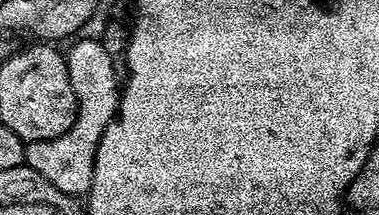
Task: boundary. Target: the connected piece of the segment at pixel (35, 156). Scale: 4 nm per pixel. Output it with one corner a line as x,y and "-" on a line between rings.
76,38
70,44
72,47
66,48
65,51
67,68
69,69
69,85
73,85
73,93
77,97
77,105
79,106
73,125
69,125
69,129
65,133
61,133
61,137
53,137
49,141
29,143
25,147
26,166
32,167
37,173
41,173
41,177
45,177
45,181
49,181
49,185
57,185
57,189
61,189
61,193
76,197
86,196
90,192
93,185
97,145
101,145
101,137
105,133
105,129
115,120
115,115
119,112
119,96
121,94
121,79
120,76
119,79
115,76
116,60
105,51
98,38
83,38

